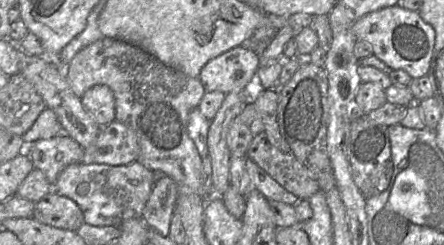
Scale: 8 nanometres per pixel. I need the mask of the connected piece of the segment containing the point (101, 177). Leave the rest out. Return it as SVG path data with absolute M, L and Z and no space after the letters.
M138 161L127 165L74 163L60 172L52 190L79 206L84 223L119 227L127 219L142 217L155 179L156 174Z

